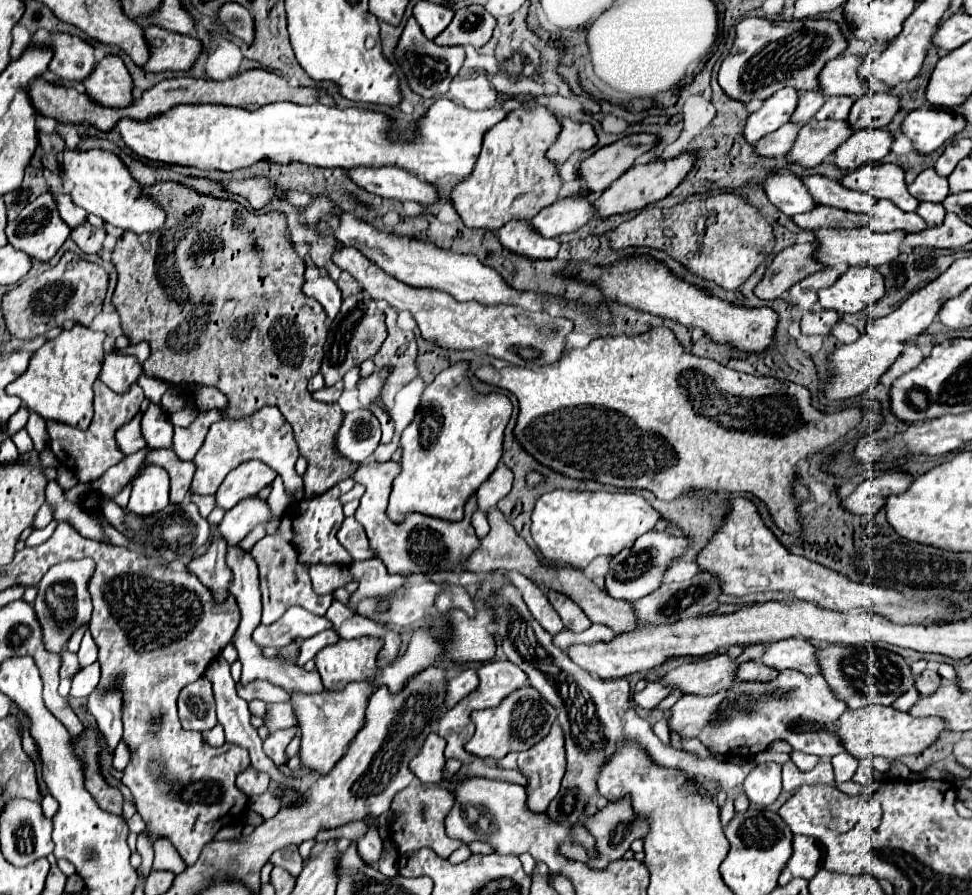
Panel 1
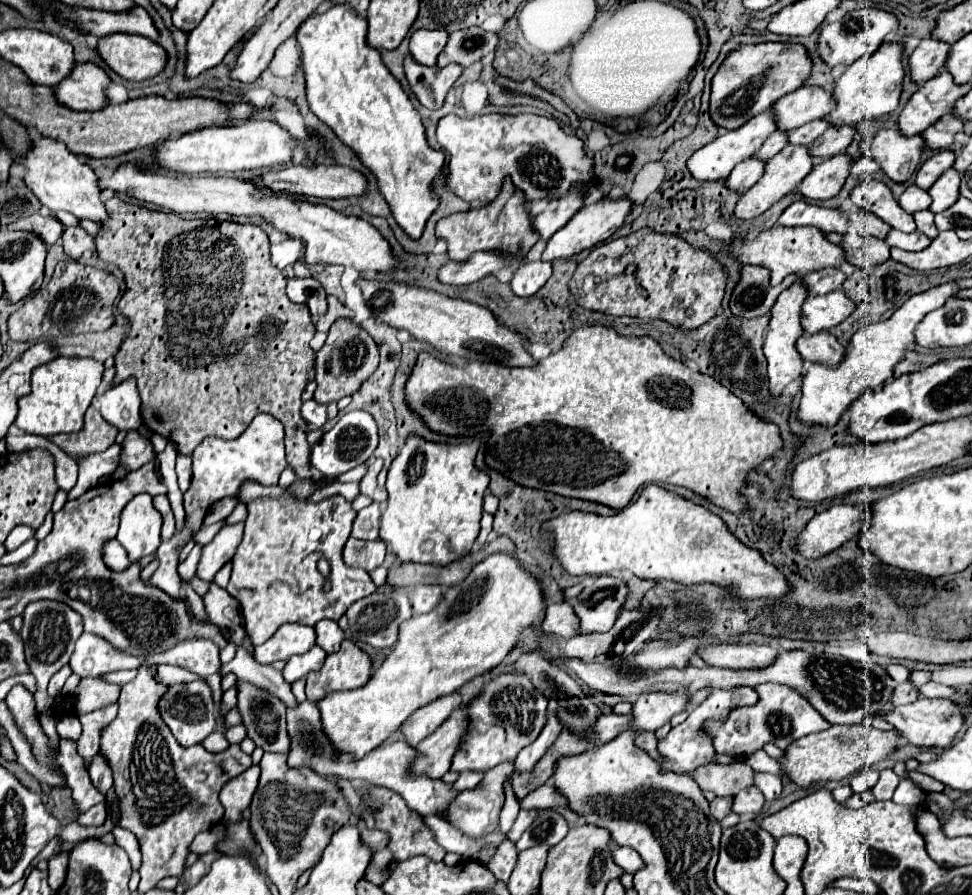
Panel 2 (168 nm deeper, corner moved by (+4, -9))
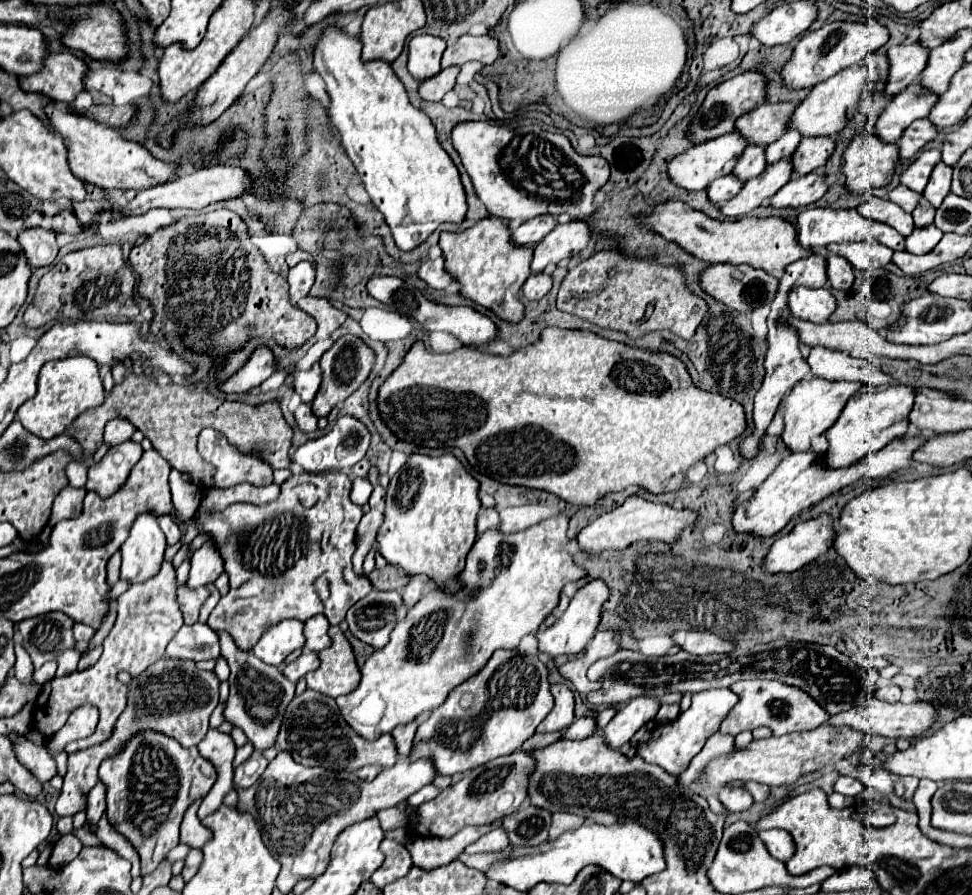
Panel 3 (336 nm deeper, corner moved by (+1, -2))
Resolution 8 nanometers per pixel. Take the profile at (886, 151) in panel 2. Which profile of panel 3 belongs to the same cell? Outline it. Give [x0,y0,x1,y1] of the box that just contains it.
[843,133,899,193]

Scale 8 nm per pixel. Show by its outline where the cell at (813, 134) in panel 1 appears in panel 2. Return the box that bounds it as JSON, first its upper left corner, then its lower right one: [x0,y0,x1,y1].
[734,146,812,220]

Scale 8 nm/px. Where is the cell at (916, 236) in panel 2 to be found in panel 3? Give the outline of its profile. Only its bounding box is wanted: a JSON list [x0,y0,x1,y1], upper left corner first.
[905,225,943,255]

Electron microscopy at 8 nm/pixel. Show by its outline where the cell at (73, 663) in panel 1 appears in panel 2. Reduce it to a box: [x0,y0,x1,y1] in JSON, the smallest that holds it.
[74,678,122,712]

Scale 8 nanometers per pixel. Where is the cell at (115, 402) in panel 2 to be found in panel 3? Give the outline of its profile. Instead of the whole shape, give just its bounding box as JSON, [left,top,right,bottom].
[105,417,135,447]

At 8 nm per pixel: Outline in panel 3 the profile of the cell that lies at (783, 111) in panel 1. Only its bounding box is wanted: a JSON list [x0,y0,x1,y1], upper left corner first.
[669,131,747,191]

